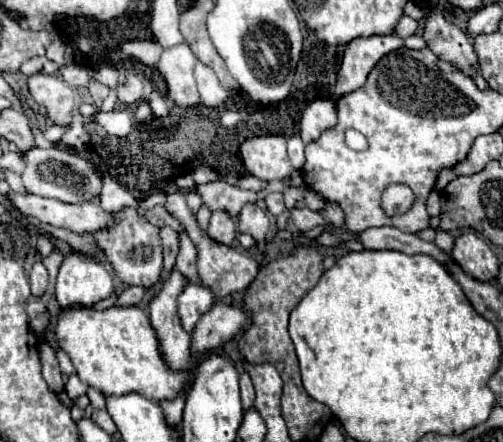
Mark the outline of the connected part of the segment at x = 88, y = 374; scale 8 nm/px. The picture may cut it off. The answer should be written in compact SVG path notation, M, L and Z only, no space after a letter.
M79 305L65 307L61 309L53 331L59 347L71 357L79 379L103 395L141 391L141 395L151 401L173 399L191 379L189 373L171 371L165 365L149 317L137 305L109 307L103 311Z

